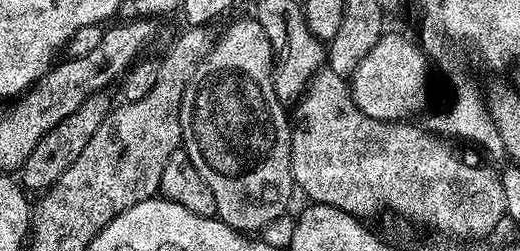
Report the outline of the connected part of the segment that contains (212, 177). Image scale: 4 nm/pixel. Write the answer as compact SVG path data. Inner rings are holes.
M252 16L241 17L238 21L233 21L225 29L225 34L221 37L221 42L214 44L209 52L205 54L200 66L199 76L191 89L191 96L187 103L181 107L181 131L183 134L183 148L185 153L195 163L195 168L199 170L199 175L211 187L211 192L215 195L215 207L217 208L217 217L223 223L227 223L231 228L239 230L246 235L256 234L258 231L267 227L275 219L286 216L289 200L295 194L293 183L293 168L291 167L291 139L293 131L291 128L290 114L285 114L286 106L277 98L277 92L273 86L273 52L271 43L267 39L267 31Z

